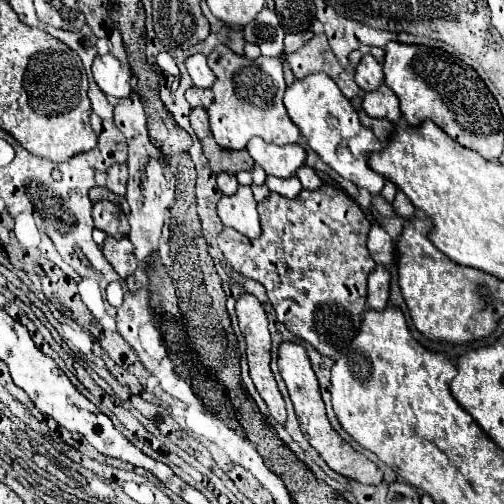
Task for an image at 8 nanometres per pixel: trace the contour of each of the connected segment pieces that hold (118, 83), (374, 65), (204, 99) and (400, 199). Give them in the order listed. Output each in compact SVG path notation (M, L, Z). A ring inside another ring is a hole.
M104 54L104 56L96 56L94 64L92 64L92 74L96 84L100 86L100 90L106 96L114 96L114 98L128 98L132 94L132 72L126 70L118 58L114 58L112 54Z
M364 54L360 64L356 66L356 74L354 74L356 84L364 90L364 92L372 92L378 88L378 84L384 80L382 74L382 64L374 60L372 54Z
M190 88L190 90L186 90L186 100L190 102L190 106L192 106L192 108L196 108L196 106L200 106L200 108L208 108L208 106L212 104L214 96L212 96L212 92L210 92L210 90Z
M402 192L396 194L392 206L394 206L394 212L396 212L400 218L406 218L406 220L408 220L408 218L412 218L412 214L414 214L414 206L412 206L412 202L410 202Z

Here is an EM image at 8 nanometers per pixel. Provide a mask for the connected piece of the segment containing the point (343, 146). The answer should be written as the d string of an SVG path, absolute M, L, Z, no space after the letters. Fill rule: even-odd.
M316 72L302 80L296 80L292 86L286 88L284 106L288 110L290 120L298 126L306 144L342 178L354 182L360 190L368 190L370 194L380 194L384 186L384 178L372 172L366 166L366 156L374 150L380 150L380 140L372 134L370 128L362 126L358 120L356 110L352 108L350 100L340 92L336 82L326 76L324 72Z

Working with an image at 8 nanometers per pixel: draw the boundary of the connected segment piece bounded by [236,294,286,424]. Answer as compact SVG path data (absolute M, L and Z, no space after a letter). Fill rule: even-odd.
M240 294L236 298L236 314L238 314L238 326L244 334L244 340L246 340L246 356L248 356L248 366L250 366L250 378L258 390L258 394L262 396L262 400L266 402L268 410L270 410L270 416L274 420L278 420L280 424L286 422L286 406L284 406L284 398L276 386L276 380L270 372L270 332L268 332L268 318L266 318L266 312L262 310L260 302L256 296L252 294Z

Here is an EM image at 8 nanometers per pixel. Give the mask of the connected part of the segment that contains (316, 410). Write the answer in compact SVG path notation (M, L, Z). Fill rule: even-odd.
M282 342L278 346L278 370L280 370L282 380L286 382L286 388L288 388L290 400L294 404L294 412L296 412L296 418L300 422L300 428L306 434L310 446L322 456L322 460L334 472L338 472L338 474L342 474L346 478L358 480L362 484L380 484L382 482L382 472L378 470L378 466L374 462L370 462L364 454L360 454L354 448L350 448L338 436L338 432L330 426L330 422L326 418L326 412L324 412L324 402L322 402L322 396L320 396L318 380L316 380L316 374L312 372L312 366L310 366L310 360L306 356L306 350L300 344L294 344L294 342Z

